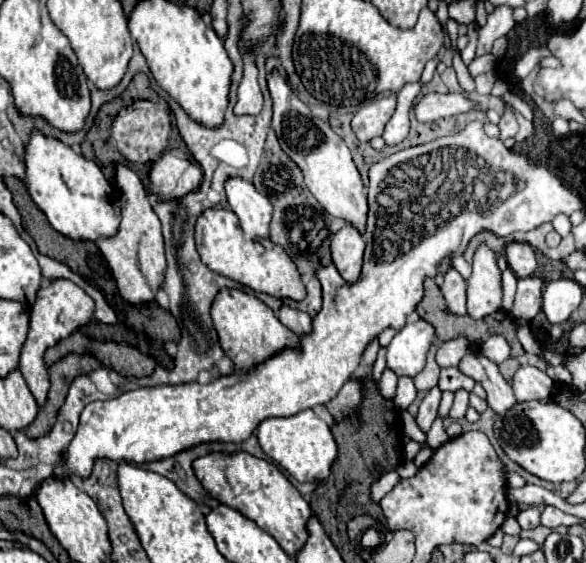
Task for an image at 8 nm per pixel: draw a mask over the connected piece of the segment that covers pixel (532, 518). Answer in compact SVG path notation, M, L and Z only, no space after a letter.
M528 507L528 509L520 511L516 515L516 519L518 519L522 529L532 529L532 527L536 527L540 523L540 511L536 507Z

